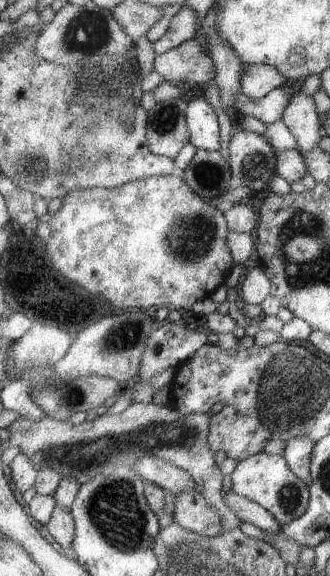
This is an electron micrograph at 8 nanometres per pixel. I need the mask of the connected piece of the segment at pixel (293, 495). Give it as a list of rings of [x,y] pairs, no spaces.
[[[264,451],[252,455],[238,462],[230,478],[235,492],[265,507],[282,526],[299,519],[309,507],[310,485],[290,468],[284,455],[267,455]]]

